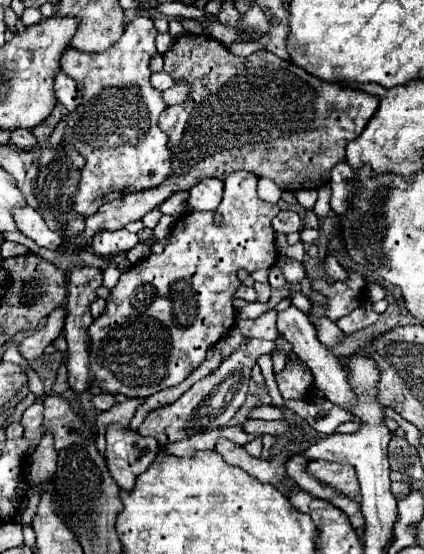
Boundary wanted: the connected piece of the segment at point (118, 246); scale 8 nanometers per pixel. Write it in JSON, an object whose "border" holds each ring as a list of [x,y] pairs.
{"border":[[[119,229],[119,231],[97,231],[97,235],[93,235],[93,243],[91,249],[95,255],[109,255],[109,253],[127,253],[131,247],[135,247],[139,243],[139,237],[135,233],[129,233],[127,229]]]}

